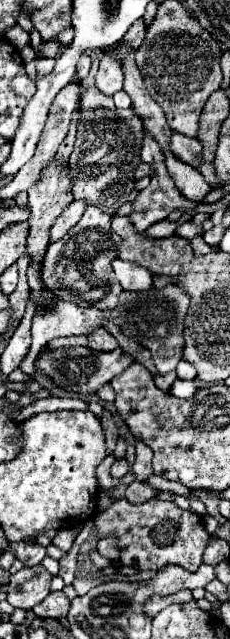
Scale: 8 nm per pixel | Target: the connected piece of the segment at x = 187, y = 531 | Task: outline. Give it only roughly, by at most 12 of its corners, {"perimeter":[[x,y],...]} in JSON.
{"perimeter":[[154,497],[94,515],[118,563],[196,571],[210,533],[200,515]]}

